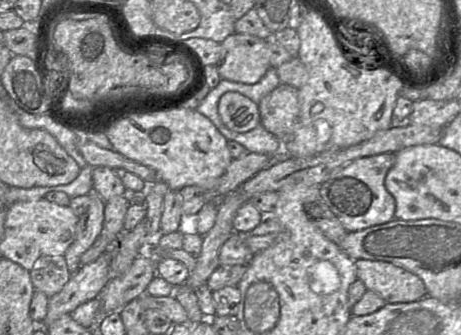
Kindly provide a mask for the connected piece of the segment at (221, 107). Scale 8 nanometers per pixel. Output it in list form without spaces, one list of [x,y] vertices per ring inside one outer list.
[[[226,92],[218,101],[218,114],[233,132],[246,133],[260,124],[258,104],[239,92]]]

